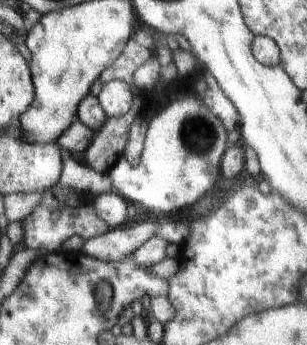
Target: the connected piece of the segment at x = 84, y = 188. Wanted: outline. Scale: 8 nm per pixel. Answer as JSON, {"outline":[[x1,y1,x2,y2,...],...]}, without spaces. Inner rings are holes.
{"outline":[[61,148,61,150,63,150,63,162,65,162,64,176,60,182,61,188,93,196,115,192,109,173,95,172,91,167,77,162,74,154,67,149]]}

